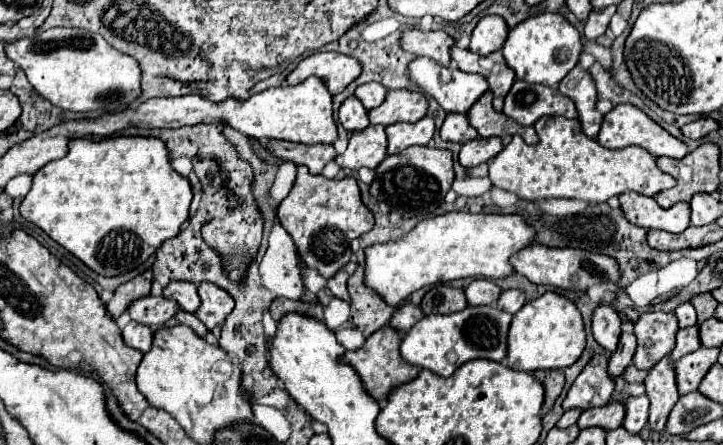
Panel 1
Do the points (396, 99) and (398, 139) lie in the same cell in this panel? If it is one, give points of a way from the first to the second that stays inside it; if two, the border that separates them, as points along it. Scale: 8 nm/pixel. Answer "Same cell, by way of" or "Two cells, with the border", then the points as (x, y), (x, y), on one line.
Two cells, with the border (386, 127), (390, 126), (391, 124), (398, 123), (415, 123), (421, 120), (421, 118), (424, 118), (426, 115)

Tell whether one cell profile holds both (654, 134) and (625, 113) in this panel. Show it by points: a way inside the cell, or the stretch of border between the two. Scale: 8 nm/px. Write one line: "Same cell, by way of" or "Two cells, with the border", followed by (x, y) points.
Same cell, by way of (641, 119)

